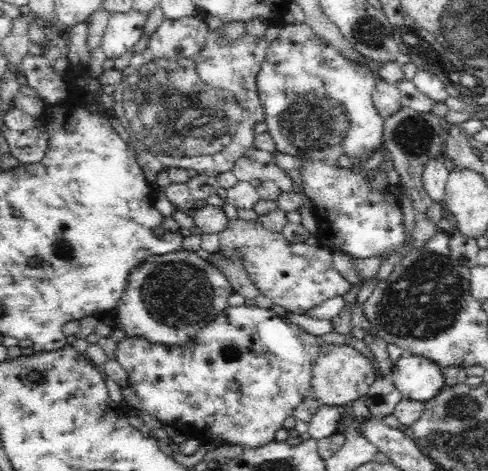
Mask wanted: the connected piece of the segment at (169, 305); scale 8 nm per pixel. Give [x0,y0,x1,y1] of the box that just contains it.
[112,249,233,346]

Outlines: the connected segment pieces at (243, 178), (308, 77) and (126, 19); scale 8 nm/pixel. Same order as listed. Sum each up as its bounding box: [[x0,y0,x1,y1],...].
[[233,146,295,192],[256,22,385,170],[101,8,147,58]]

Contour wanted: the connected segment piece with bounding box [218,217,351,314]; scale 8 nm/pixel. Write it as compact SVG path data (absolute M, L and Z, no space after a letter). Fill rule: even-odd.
M239 217L230 219L226 228L218 232L220 238L220 250L218 253L230 260L240 260L250 277L256 285L259 294L268 296L273 304L283 306L287 312L294 314L305 314L311 308L335 298L344 296L351 287L351 284L334 268L333 251L319 245L308 246L305 242L288 242L280 232L272 232L262 225L260 219L243 220Z

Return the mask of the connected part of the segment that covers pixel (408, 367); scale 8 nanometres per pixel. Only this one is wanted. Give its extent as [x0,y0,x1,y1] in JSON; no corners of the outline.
[390,354,445,402]

